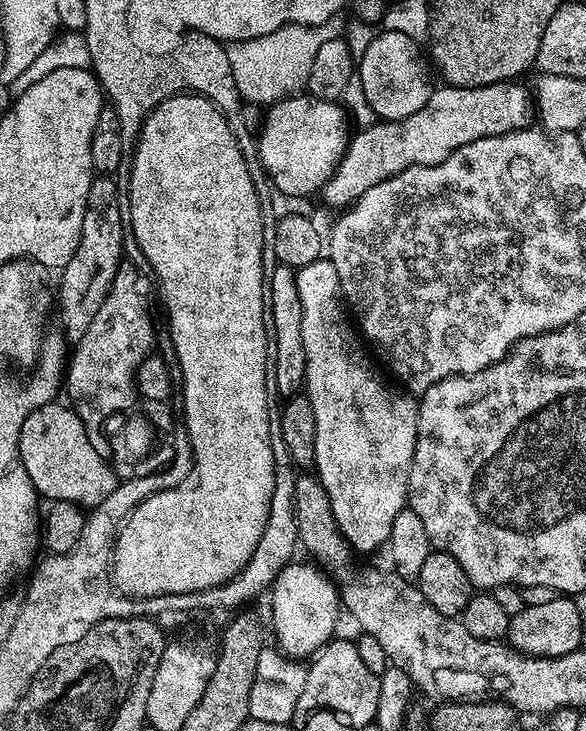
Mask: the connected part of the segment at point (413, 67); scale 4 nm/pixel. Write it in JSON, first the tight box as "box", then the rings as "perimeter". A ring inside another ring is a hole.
{"box":[356,28,434,120],"perimeter":[[[400,28],[375,33],[366,50],[358,58],[356,78],[367,104],[379,119],[404,120],[416,114],[429,101],[434,90],[430,82],[430,62],[422,54],[422,46]]]}

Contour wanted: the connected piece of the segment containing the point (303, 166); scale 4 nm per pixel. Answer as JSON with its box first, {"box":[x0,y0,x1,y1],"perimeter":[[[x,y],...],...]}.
{"box":[258,94,350,196],"perimeter":[[[293,94],[276,101],[267,109],[263,127],[258,132],[261,166],[273,189],[284,196],[312,196],[325,182],[348,149],[350,131],[341,105],[335,100],[319,100],[311,94]]]}

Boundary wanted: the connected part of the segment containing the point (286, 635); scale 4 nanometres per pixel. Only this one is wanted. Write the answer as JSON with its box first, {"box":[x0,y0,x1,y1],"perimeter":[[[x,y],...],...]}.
{"box":[270,562,342,658],"perimeter":[[[289,562],[285,564],[283,571],[276,577],[276,581],[270,588],[272,594],[272,628],[276,631],[275,643],[285,656],[293,658],[311,657],[320,651],[329,640],[337,635],[336,623],[340,620],[340,612],[342,616],[342,596],[322,573],[319,572],[317,565],[312,562],[310,564],[296,564],[297,562]]]}

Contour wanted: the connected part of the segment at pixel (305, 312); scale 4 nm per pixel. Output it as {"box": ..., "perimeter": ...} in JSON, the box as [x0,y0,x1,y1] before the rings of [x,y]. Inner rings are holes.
{"box":[295,258,418,549],"perimeter":[[[321,258],[310,262],[309,265],[295,269],[295,273],[298,298],[302,302],[300,337],[306,350],[303,387],[314,406],[314,472],[328,491],[334,518],[349,545],[353,549],[376,548],[379,544],[381,547],[387,545],[394,518],[398,518],[398,514],[408,503],[408,475],[418,434],[418,400],[415,395],[399,387],[391,388],[372,369],[367,354],[360,349],[361,341],[358,336],[356,341],[356,336],[344,317],[346,304],[342,299],[338,270],[334,270],[331,259]]]}

